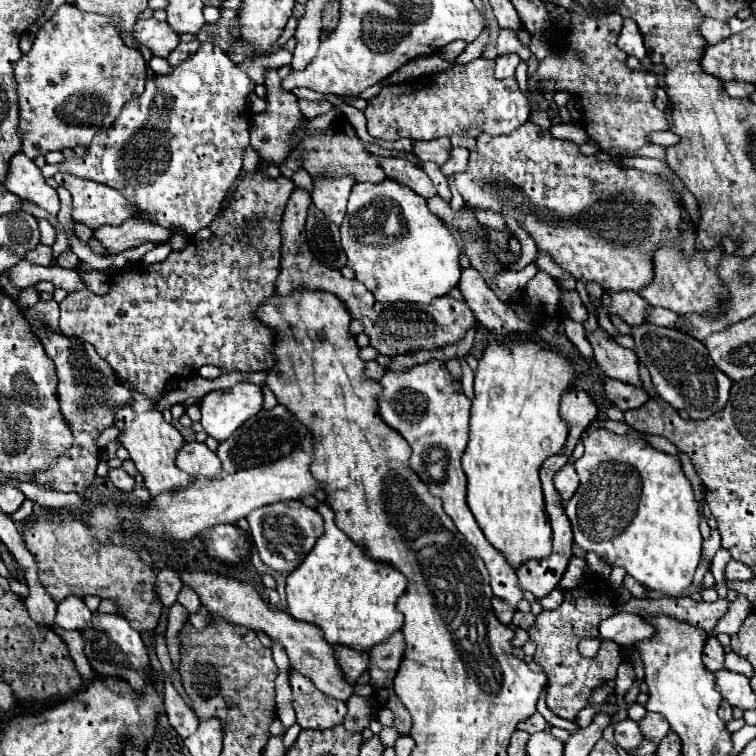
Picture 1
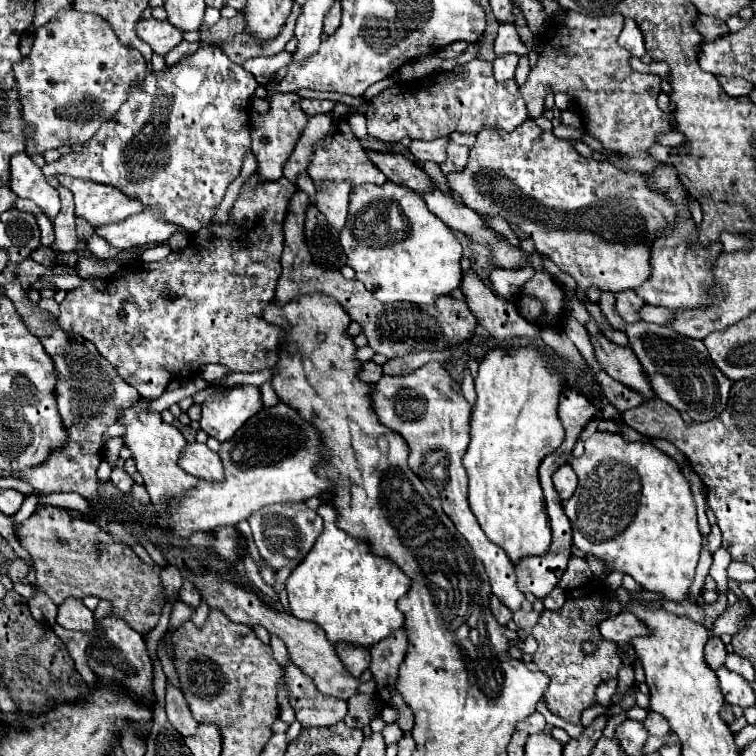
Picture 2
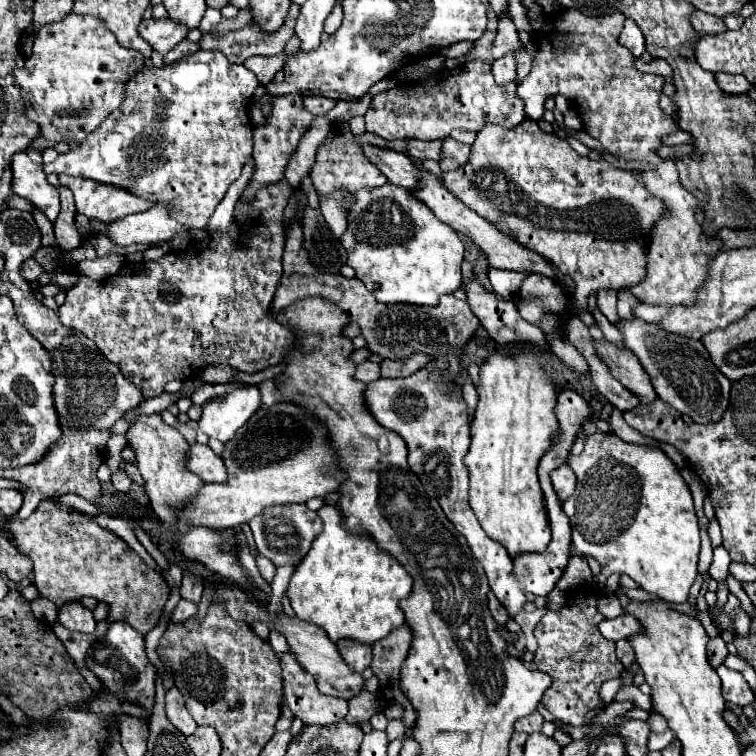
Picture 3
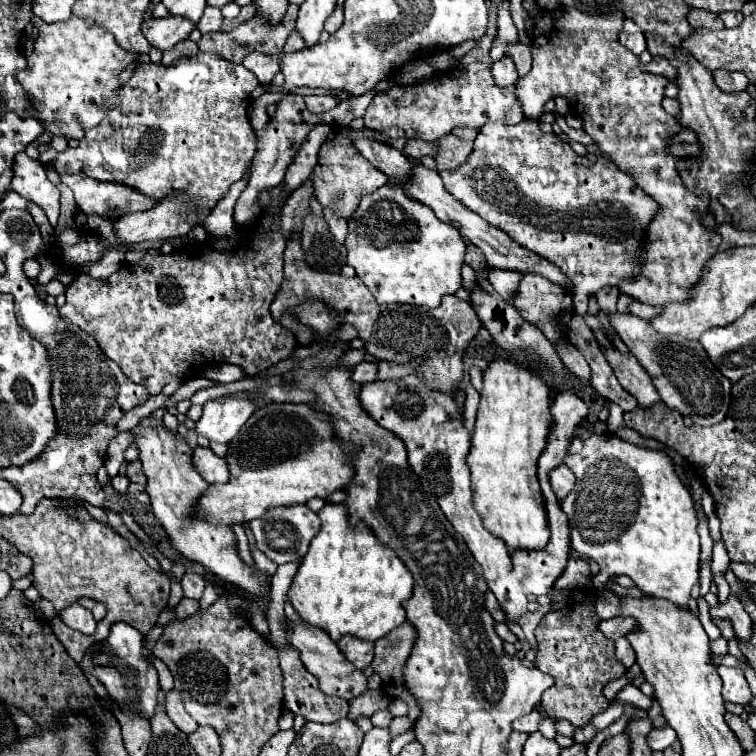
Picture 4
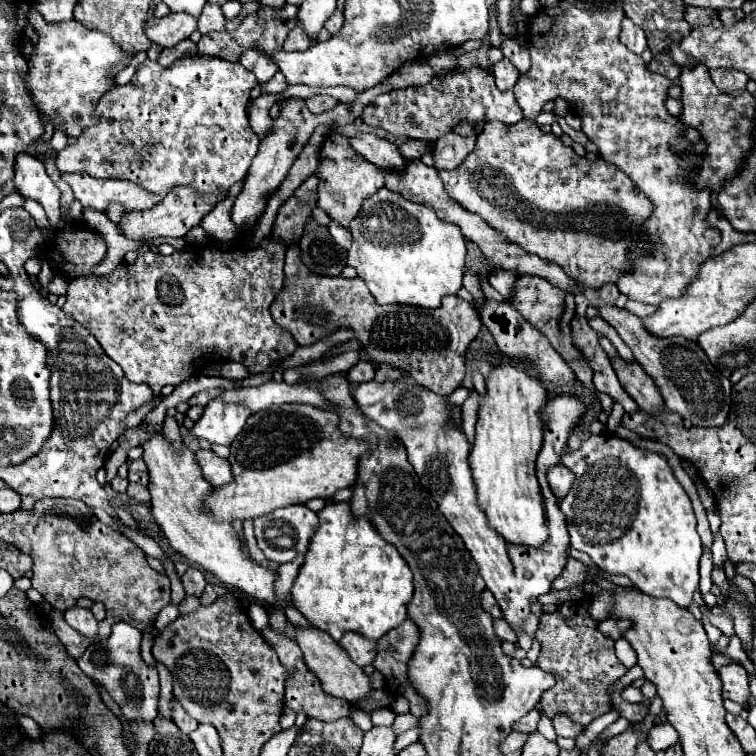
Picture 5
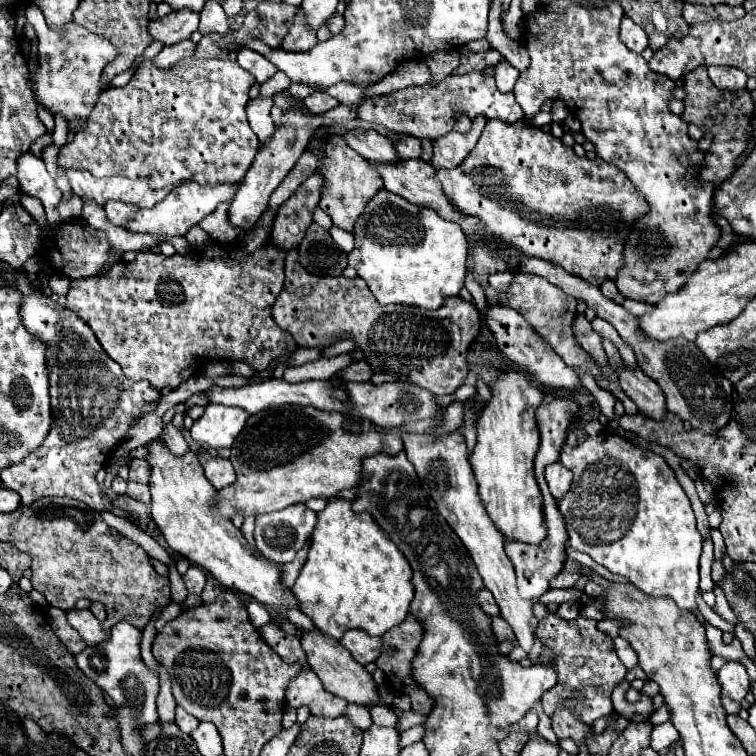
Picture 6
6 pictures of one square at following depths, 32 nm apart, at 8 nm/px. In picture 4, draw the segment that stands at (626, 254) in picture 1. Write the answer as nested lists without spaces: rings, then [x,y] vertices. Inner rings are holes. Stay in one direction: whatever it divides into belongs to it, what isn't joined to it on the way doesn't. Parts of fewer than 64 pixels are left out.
[[[524,118],[514,126],[496,122],[484,124],[468,160],[456,170],[440,172],[440,176],[448,192],[466,208],[472,208],[472,212],[480,214],[488,224],[504,230],[516,244],[556,264],[574,282],[574,308],[580,316],[586,314],[588,294],[604,286],[618,286],[620,280],[634,278],[640,272],[636,248],[642,242],[650,218],[656,214],[656,202],[636,188],[632,176],[616,168],[616,164],[602,156],[596,162],[578,156],[570,144],[562,142],[556,134],[544,134],[536,120]]]

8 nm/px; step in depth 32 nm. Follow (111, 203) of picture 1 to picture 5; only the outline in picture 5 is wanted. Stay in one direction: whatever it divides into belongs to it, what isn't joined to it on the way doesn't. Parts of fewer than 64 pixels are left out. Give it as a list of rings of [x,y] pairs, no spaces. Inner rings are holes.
[[[66,172],[62,178],[72,186],[82,206],[96,210],[106,210],[110,202],[120,202],[128,210],[146,210],[164,198],[164,194],[152,194],[130,180],[100,180],[86,172]]]

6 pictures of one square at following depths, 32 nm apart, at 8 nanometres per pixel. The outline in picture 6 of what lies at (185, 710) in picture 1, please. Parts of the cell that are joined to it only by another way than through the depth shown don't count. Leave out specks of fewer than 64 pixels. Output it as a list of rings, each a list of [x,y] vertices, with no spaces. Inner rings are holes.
[[[180,706],[176,708],[176,724],[178,724],[180,730],[186,732],[186,734],[190,734],[192,730],[198,728],[198,720],[196,720],[192,714],[184,712],[184,708],[180,708]]]

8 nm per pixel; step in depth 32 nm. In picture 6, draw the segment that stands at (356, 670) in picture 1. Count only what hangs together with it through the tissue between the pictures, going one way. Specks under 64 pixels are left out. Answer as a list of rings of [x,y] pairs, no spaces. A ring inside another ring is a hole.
[[[348,630],[344,632],[340,644],[352,652],[352,656],[360,662],[360,664],[370,664],[376,660],[376,656],[380,656],[380,636],[368,636],[368,632],[364,630]]]

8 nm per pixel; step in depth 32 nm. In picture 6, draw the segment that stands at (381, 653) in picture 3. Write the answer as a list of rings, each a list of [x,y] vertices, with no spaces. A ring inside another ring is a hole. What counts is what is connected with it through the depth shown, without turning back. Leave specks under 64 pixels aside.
[[[408,614],[402,624],[398,624],[396,628],[390,628],[390,630],[382,636],[384,648],[382,648],[382,654],[380,654],[378,660],[376,660],[376,666],[386,672],[386,678],[388,678],[388,682],[390,682],[390,686],[392,686],[394,690],[398,690],[398,692],[410,696],[414,710],[426,714],[426,712],[430,712],[430,708],[432,708],[436,702],[434,702],[432,696],[424,694],[424,690],[418,688],[418,684],[416,684],[416,680],[414,680],[414,676],[412,676],[412,660],[416,658],[416,652],[418,652],[418,646],[420,646],[420,642],[422,642],[422,638],[424,638],[424,626],[422,626],[422,622],[414,620],[414,616]]]

